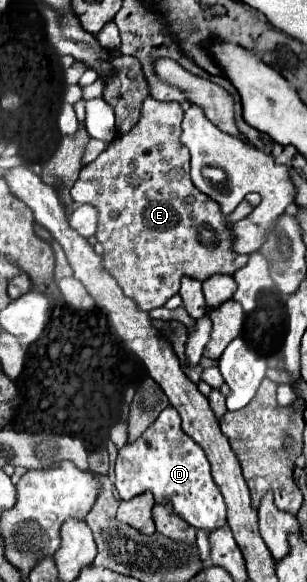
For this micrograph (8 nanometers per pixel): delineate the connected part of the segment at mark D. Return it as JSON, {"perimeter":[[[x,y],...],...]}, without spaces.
{"perimeter":[[[166,407],[132,445],[124,445],[116,459],[116,489],[124,501],[150,491],[154,503],[168,503],[176,515],[196,529],[214,531],[226,525],[226,505],[210,475],[210,463],[198,443],[180,427],[180,415]]]}

